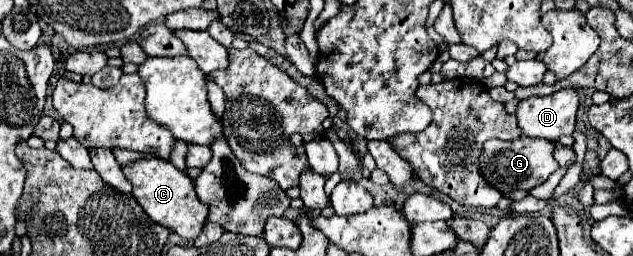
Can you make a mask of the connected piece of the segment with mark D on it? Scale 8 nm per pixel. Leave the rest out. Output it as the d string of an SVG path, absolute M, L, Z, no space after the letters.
M559 90L551 96L521 100L515 116L525 136L559 140L561 136L573 136L577 108L577 90Z

